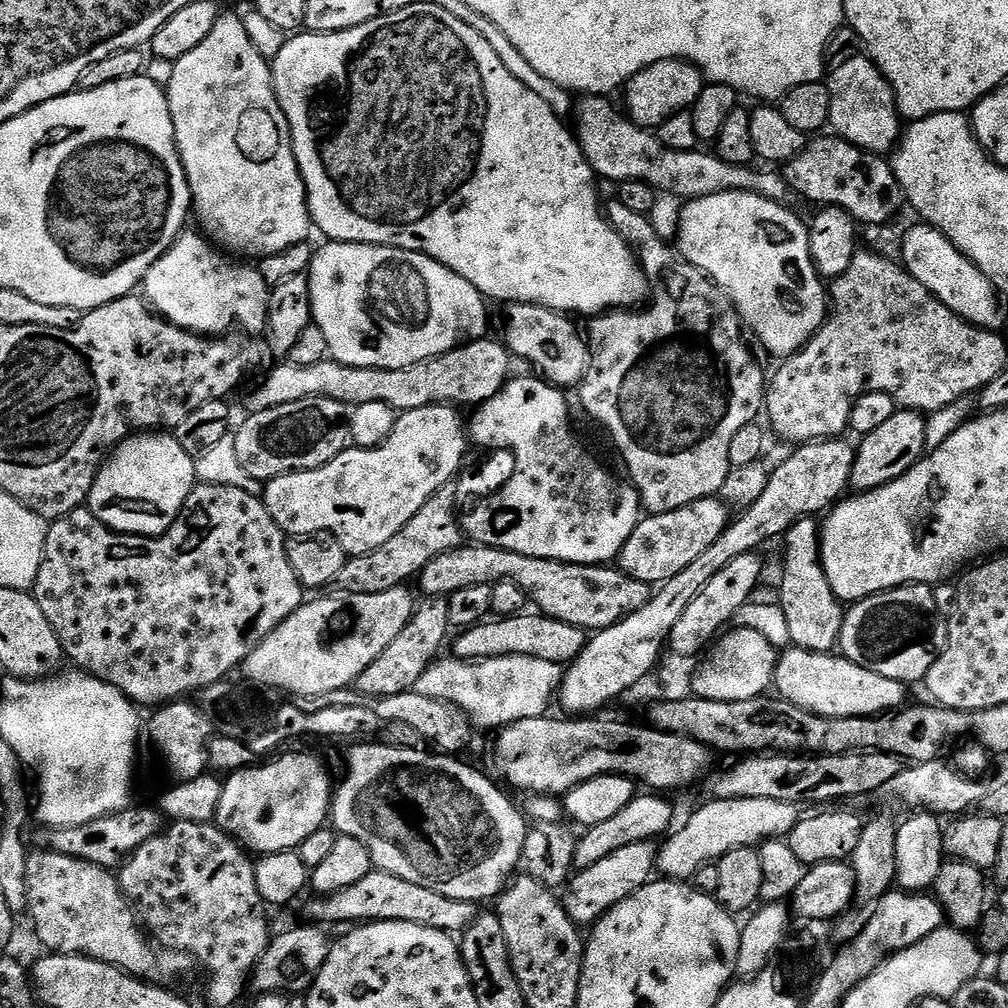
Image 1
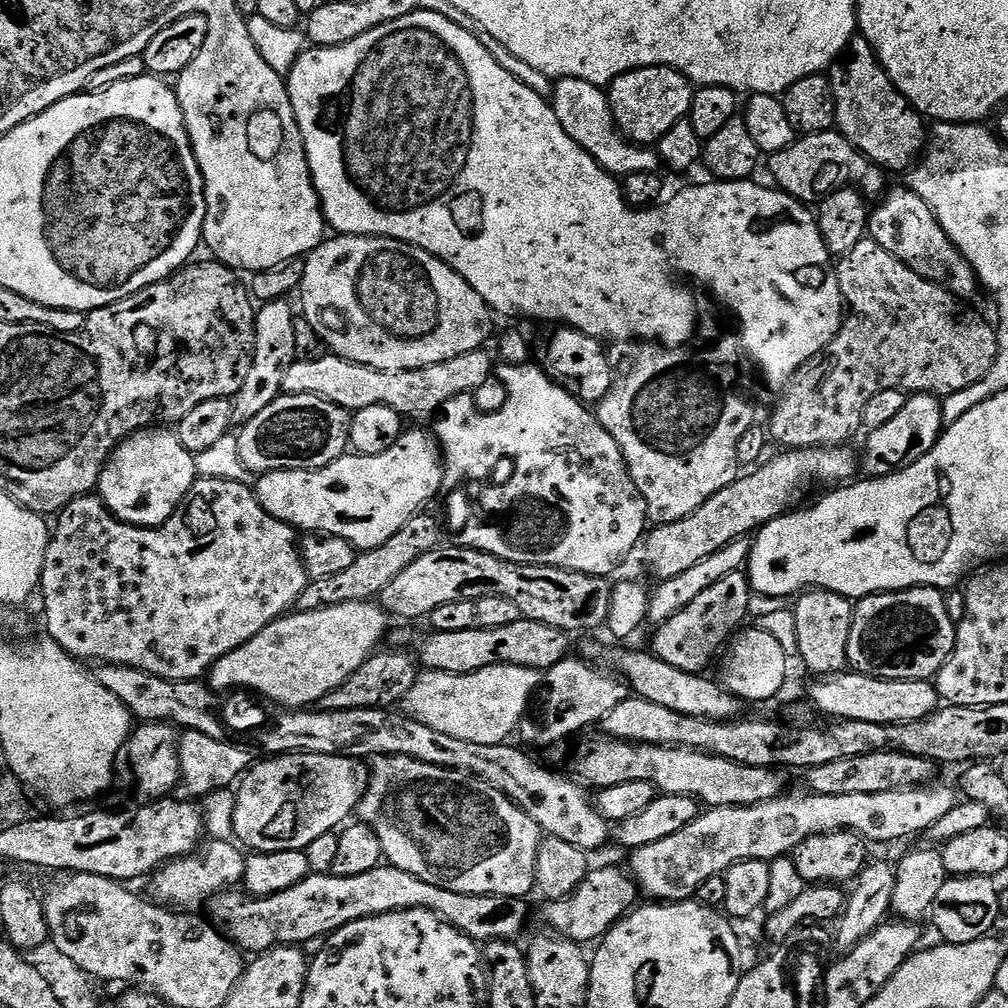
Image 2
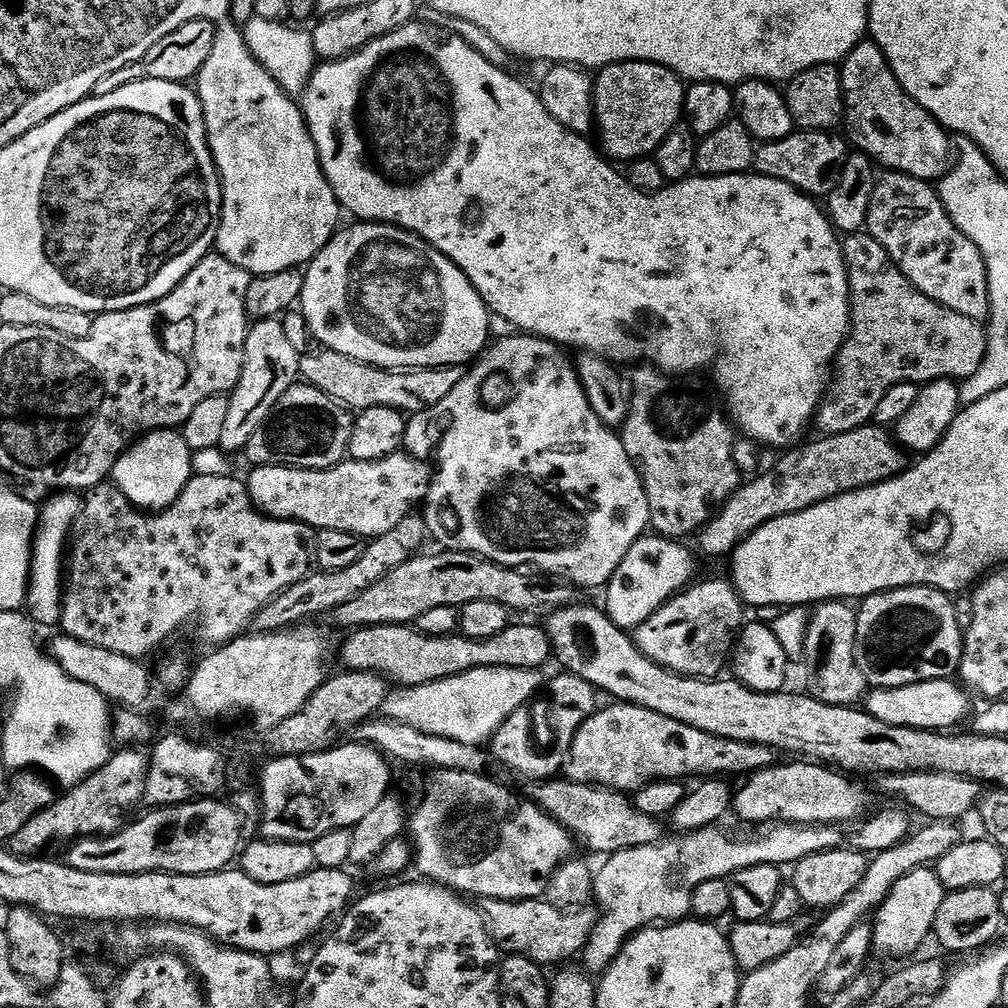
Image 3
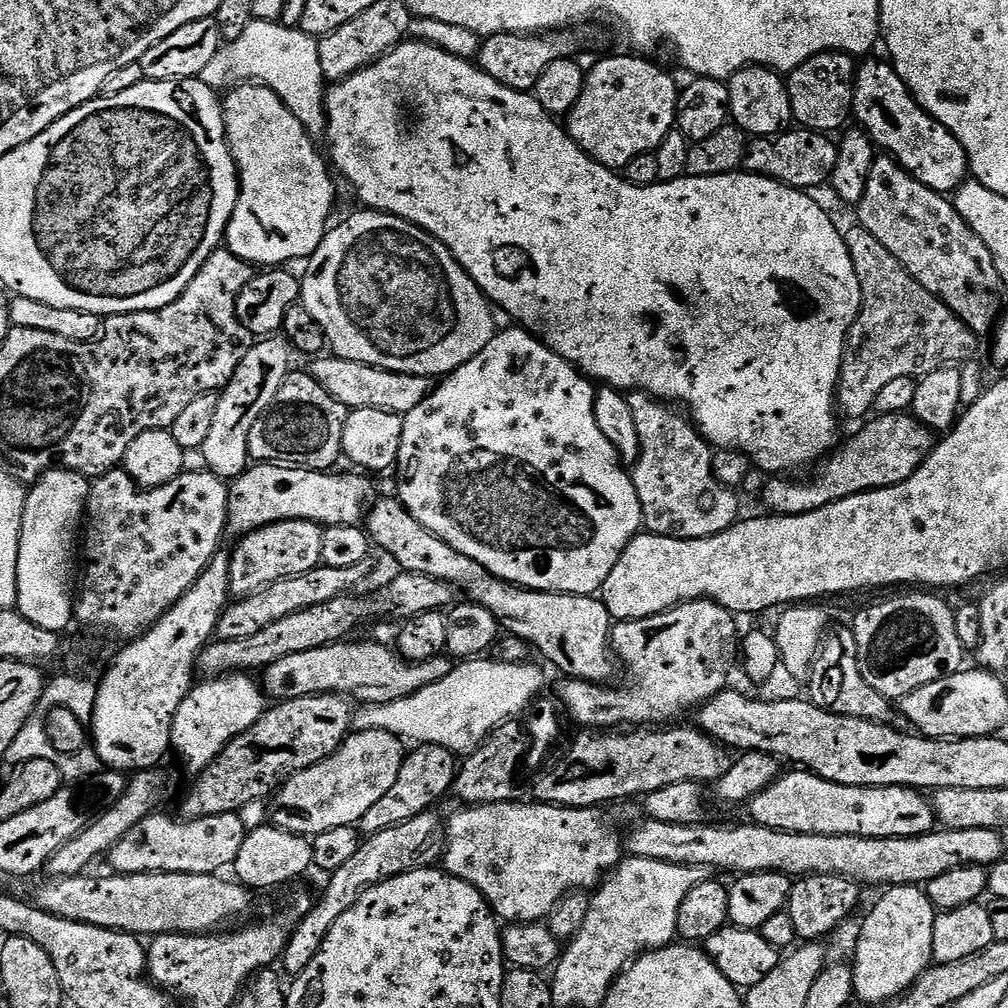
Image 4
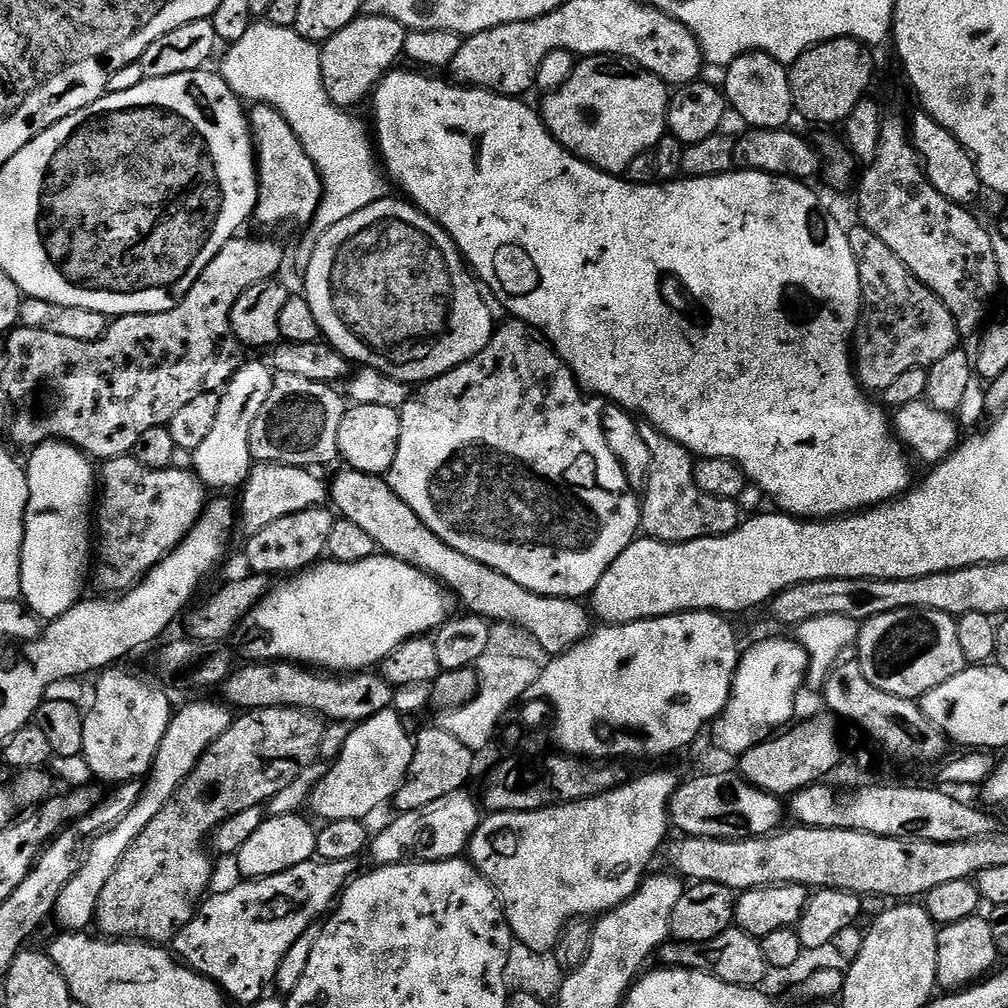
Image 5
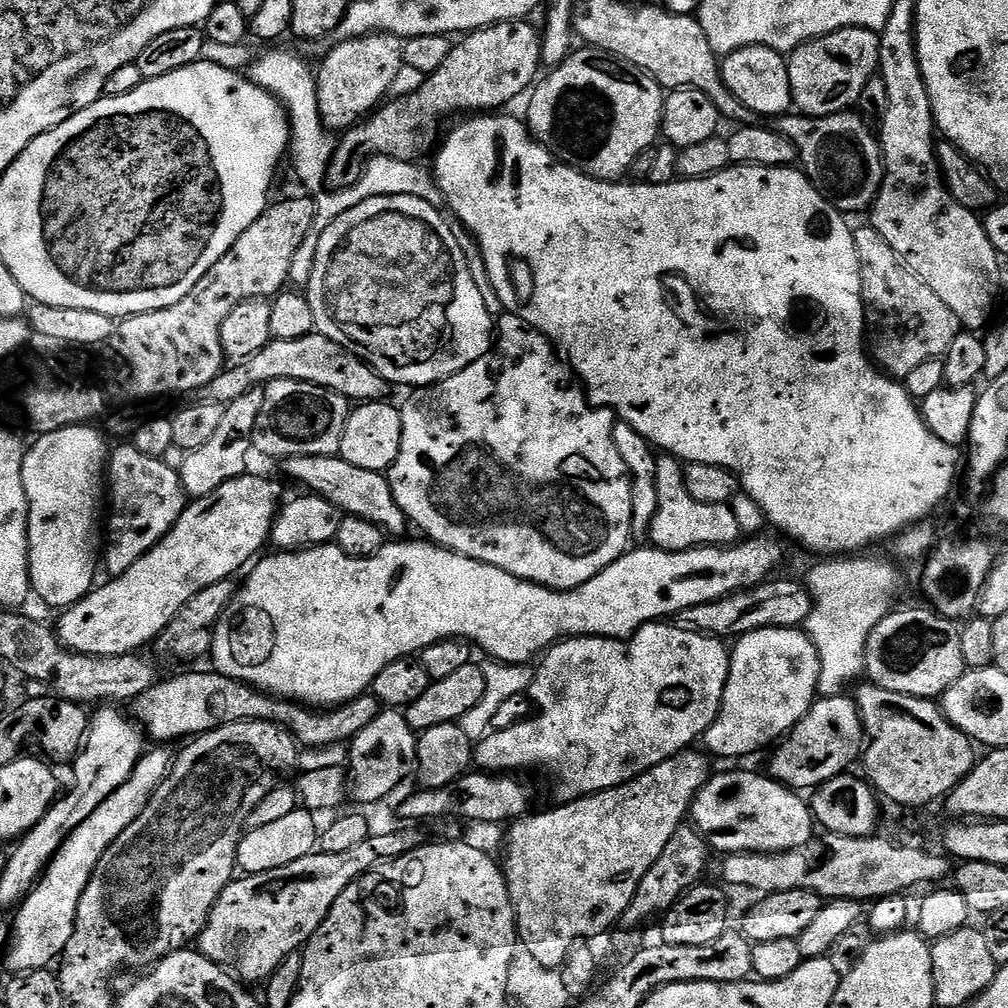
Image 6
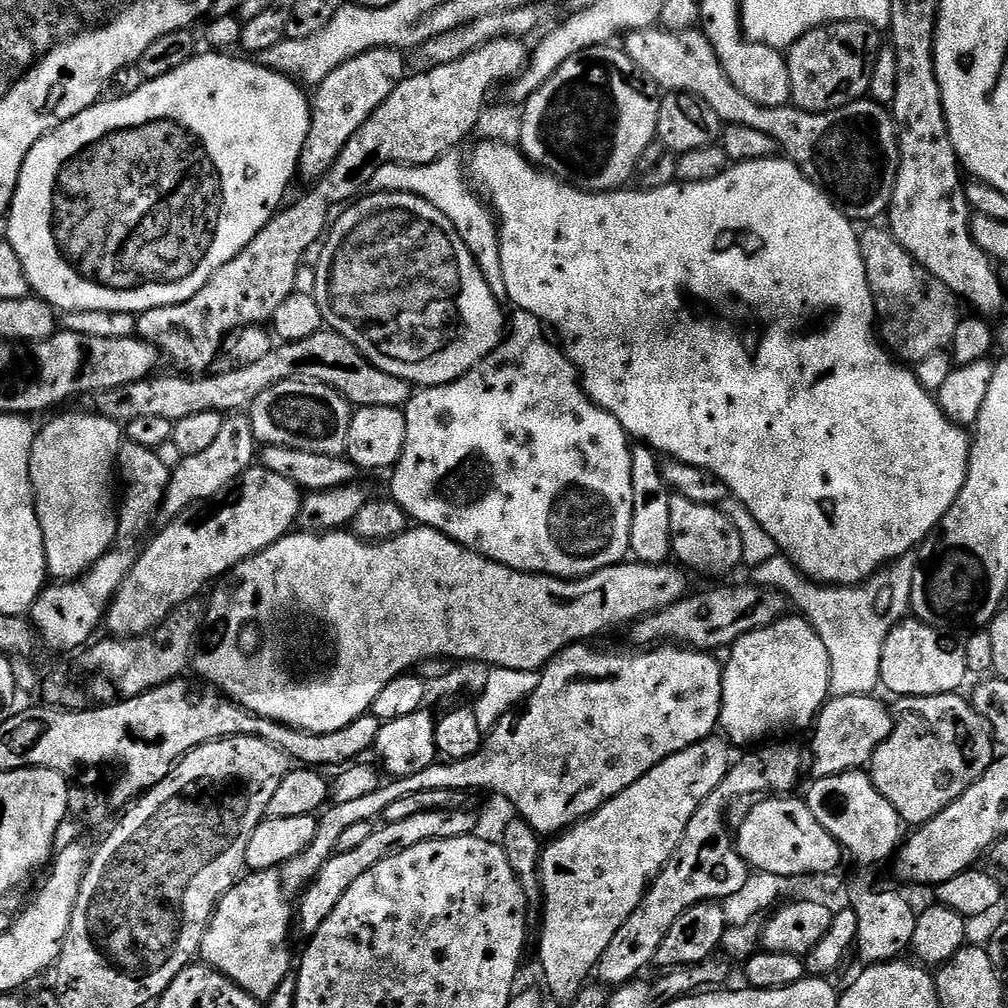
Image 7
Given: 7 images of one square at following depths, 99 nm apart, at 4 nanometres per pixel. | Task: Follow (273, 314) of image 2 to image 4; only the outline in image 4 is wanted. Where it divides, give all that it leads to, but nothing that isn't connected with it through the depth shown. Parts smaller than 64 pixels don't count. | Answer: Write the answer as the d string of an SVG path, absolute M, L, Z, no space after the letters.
M264 338L253 343L246 358L242 358L238 370L234 370L234 378L230 378L230 382L220 392L218 411L214 414L214 423L210 425L210 435L207 436L203 449L208 471L221 480L231 482L249 468L250 430L254 430L254 422L262 418L283 386L290 371L288 363L292 360L291 355L293 353L289 342L284 338Z

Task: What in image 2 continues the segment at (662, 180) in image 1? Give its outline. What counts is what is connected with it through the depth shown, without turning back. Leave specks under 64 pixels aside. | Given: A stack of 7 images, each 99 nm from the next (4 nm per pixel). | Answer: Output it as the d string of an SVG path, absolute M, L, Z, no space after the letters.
M562 78L552 85L550 103L554 114L558 114L558 122L562 122L562 130L566 130L566 134L570 134L570 138L574 138L574 142L578 142L578 146L582 146L582 150L586 150L586 154L590 154L590 158L594 158L594 162L598 162L598 166L605 168L611 176L623 178L630 174L654 172L661 167L659 155L651 147L633 144L620 135L604 88L594 86L590 82L582 82L582 78Z

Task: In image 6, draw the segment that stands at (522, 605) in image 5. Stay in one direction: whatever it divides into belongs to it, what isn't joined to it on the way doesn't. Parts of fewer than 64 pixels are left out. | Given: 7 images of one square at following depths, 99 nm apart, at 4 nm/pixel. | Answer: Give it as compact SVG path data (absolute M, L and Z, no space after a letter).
M340 455L286 456L283 457L282 464L285 474L290 479L305 484L309 493L334 502L347 515L361 516L366 518L366 522L377 524L389 537L403 537L403 532L410 528L410 521L398 506L385 473L362 470L362 466L350 466L350 462L346 462Z

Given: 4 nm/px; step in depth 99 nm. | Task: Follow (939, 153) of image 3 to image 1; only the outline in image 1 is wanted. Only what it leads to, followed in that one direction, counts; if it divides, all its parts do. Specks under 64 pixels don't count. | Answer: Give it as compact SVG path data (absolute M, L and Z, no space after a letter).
M860 54L843 60L845 62L833 71L831 69L826 78L830 94L831 131L863 152L891 153L900 143L902 135L902 120L896 110L892 87L867 56Z

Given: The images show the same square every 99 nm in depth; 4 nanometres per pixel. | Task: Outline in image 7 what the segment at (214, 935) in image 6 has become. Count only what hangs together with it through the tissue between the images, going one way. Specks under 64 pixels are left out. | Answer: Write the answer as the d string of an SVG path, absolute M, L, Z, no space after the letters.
M464 810L423 812L413 814L411 818L401 818L399 822L381 823L379 826L373 827L370 838L362 841L356 849L337 852L335 856L330 857L299 897L299 931L301 928L305 934L317 932L322 926L322 922L326 922L326 918L334 910L334 906L338 906L342 894L346 894L346 890L350 890L350 886L354 882L358 882L358 878L362 878L362 874L366 874L366 870L378 866L378 862L382 862L394 854L402 854L402 850L410 850L410 846L418 846L422 842L473 835L477 831L475 814L460 811Z

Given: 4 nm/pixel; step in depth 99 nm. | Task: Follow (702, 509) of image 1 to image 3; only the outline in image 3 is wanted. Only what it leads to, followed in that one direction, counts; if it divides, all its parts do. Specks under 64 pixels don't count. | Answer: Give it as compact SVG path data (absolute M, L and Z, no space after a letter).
M872 422L837 436L821 435L819 439L785 451L781 455L785 456L773 468L765 467L759 474L741 483L734 495L721 504L712 519L700 529L698 539L701 550L708 556L727 557L766 522L793 516L795 512L835 496L857 492L871 484L881 484L883 480L892 480L906 467L905 449L897 443L893 433L887 427Z

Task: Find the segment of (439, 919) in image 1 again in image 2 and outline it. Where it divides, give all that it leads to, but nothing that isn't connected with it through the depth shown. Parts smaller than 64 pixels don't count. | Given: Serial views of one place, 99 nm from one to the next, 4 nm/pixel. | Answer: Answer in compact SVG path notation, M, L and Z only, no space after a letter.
M381 866L374 870L366 870L366 874L357 876L334 876L331 874L310 874L298 886L290 890L282 890L282 894L269 896L249 896L243 890L229 890L213 896L210 901L211 919L222 929L237 949L245 953L259 954L272 948L285 946L308 946L311 940L319 941L329 934L337 932L355 920L381 916L387 912L401 912L403 908L426 908L439 916L441 920L452 924L466 938L477 942L489 940L515 941L516 935L524 928L528 920L527 899L519 896L483 896L482 894L454 894L454 890L442 890L442 886L430 886L430 882L422 882L422 878L414 878L414 874L406 874L406 870L398 870L391 866Z

